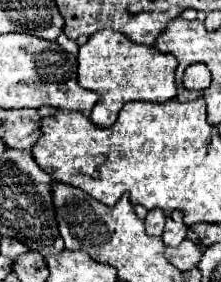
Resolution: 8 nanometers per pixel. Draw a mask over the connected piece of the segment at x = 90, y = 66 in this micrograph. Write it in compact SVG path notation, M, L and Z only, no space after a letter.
M99 30L89 36L89 40L79 48L77 64L79 86L99 94L99 102L89 116L89 120L99 128L113 126L125 102L167 102L175 98L175 58L153 46L139 46L115 30Z

